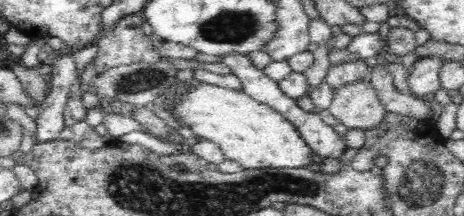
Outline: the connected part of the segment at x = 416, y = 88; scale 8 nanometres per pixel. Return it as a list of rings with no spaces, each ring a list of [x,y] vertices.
[[[428,56],[415,61],[412,71],[409,71],[407,76],[412,96],[424,98],[428,93],[436,93],[441,88],[440,67],[443,61],[436,56]]]

